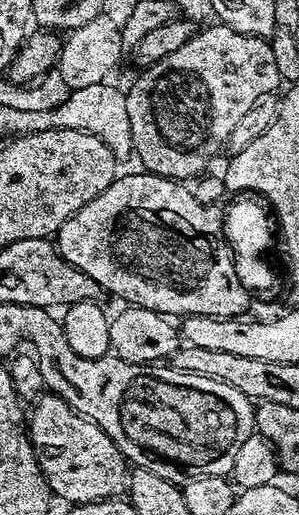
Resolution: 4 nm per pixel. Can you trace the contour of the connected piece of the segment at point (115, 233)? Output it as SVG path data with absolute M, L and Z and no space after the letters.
M151 173L139 174L121 174L106 190L98 193L94 201L82 205L70 221L62 224L54 239L60 256L70 261L70 265L82 269L86 277L94 277L94 281L98 281L109 296L128 299L124 301L158 311L165 317L220 315L231 319L243 316L248 291L268 291L276 283L276 271L268 256L272 251L272 231L274 235L274 219L269 208L252 197L245 198L248 199L245 203L230 204L227 239L223 235L224 215L219 206L202 205L183 182Z

